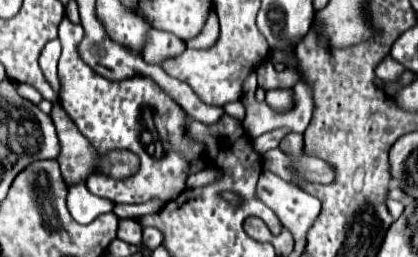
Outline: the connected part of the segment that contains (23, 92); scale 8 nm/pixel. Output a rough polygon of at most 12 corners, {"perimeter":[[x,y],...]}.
{"perimeter":[[19,85],[17,93],[23,99],[39,103],[43,99],[37,89]]}

